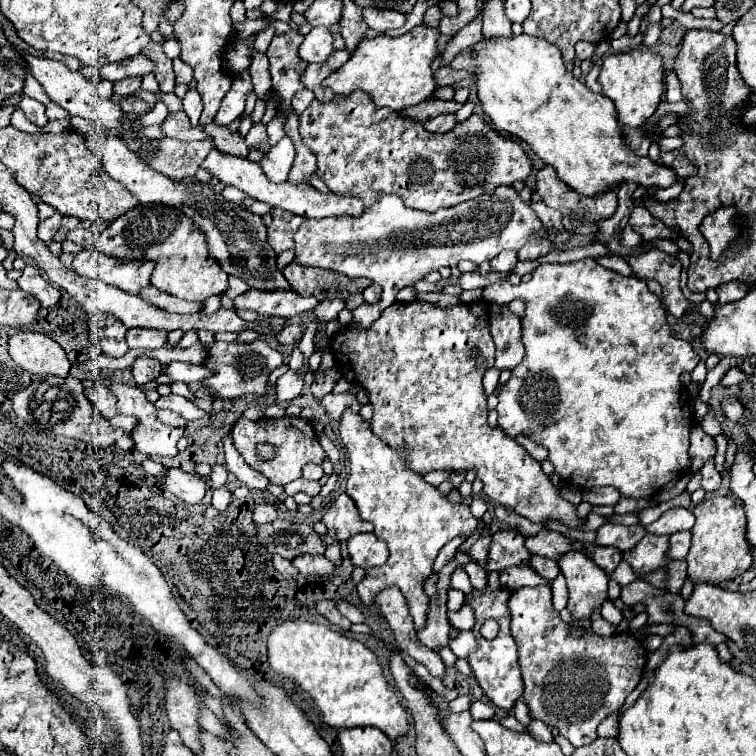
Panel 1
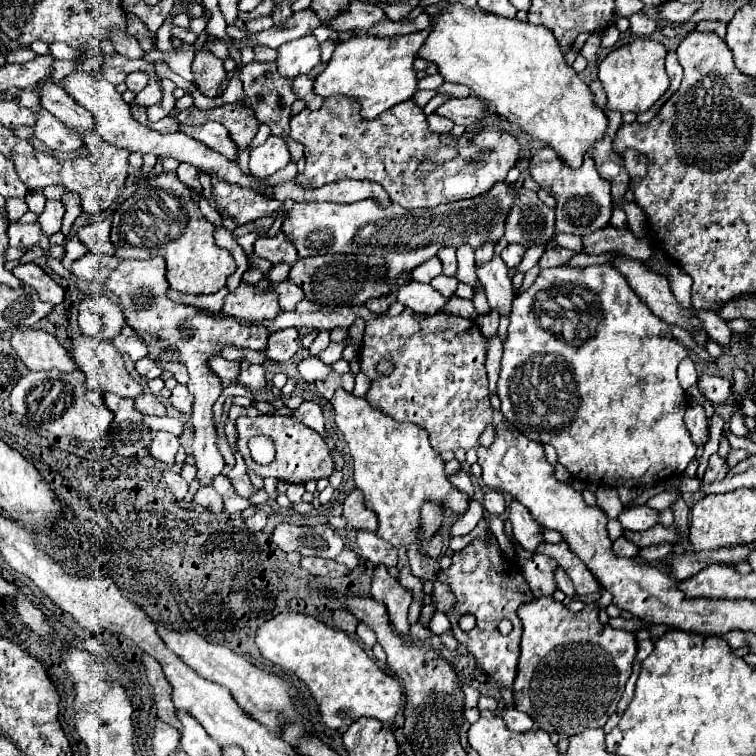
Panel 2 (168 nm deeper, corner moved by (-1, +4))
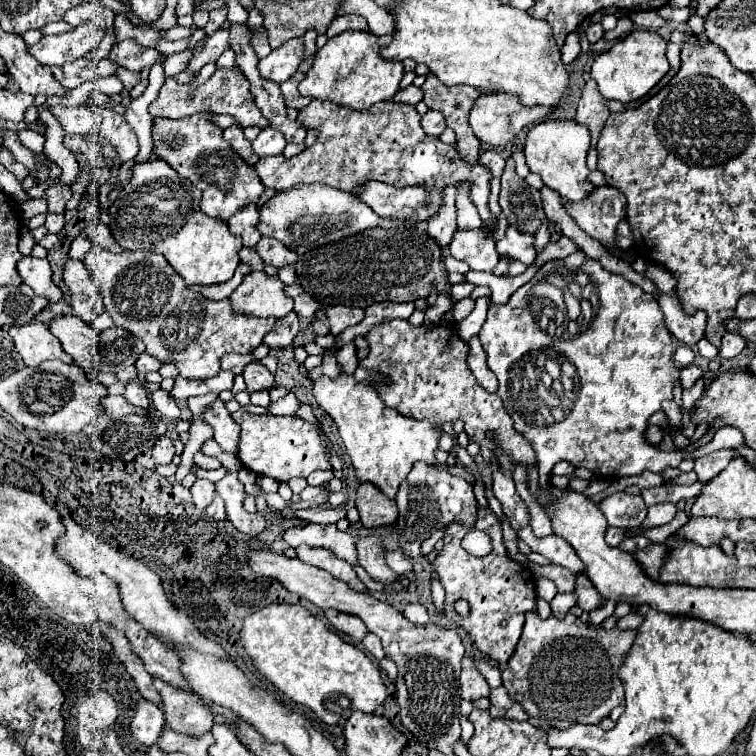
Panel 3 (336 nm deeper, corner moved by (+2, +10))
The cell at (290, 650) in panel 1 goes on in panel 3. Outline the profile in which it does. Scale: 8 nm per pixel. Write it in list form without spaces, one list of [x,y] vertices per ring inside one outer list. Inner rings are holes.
[[[269,604],[259,612],[247,616],[241,628],[241,644],[245,652],[253,658],[257,670],[273,686],[277,686],[287,698],[311,708],[317,714],[317,718],[325,724],[343,726],[349,720],[349,710],[361,710],[371,714],[377,708],[381,708],[387,698],[387,688],[373,660],[357,646],[347,644],[337,632],[329,630],[325,622],[309,614],[299,604]]]

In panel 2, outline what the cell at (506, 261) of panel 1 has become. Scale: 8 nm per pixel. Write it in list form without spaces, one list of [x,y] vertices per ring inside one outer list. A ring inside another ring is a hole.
[[[508,244],[504,250],[502,250],[502,260],[506,262],[508,268],[516,268],[520,262],[522,262],[522,256],[524,256],[526,248],[520,246],[520,244]]]

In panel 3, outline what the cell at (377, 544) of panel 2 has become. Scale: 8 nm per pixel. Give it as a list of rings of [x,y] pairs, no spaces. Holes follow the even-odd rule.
[[[399,550],[387,552],[387,554],[385,554],[385,562],[387,562],[387,566],[389,566],[393,572],[397,572],[399,576],[411,572],[411,560],[409,560],[403,552],[399,552]]]

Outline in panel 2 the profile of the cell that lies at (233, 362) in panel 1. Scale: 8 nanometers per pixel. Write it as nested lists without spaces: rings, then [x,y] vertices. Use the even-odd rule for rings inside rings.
[[[240,362],[240,376],[238,382],[250,390],[260,390],[266,386],[266,372],[264,366],[260,364],[250,364],[250,362]]]

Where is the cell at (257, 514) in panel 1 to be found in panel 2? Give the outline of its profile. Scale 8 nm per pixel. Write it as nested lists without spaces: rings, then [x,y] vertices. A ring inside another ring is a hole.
[[[258,510],[258,512],[256,512],[252,518],[248,518],[244,524],[246,524],[246,528],[248,528],[250,532],[260,532],[260,530],[264,530],[266,520],[268,520],[266,512],[264,512],[264,510]]]

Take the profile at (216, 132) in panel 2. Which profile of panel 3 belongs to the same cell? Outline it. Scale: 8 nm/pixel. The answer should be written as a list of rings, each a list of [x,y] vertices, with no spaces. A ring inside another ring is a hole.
[[[233,124],[233,126],[229,126],[229,128],[223,130],[223,140],[225,140],[247,164],[253,166],[253,164],[259,160],[259,156],[251,150],[251,142],[243,136],[243,130],[241,130],[237,124]]]

